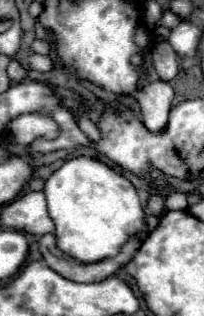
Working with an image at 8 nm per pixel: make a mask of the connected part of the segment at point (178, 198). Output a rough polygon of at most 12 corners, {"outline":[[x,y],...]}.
{"outline":[[173,192],[165,201],[164,213],[185,210],[187,193]]}

